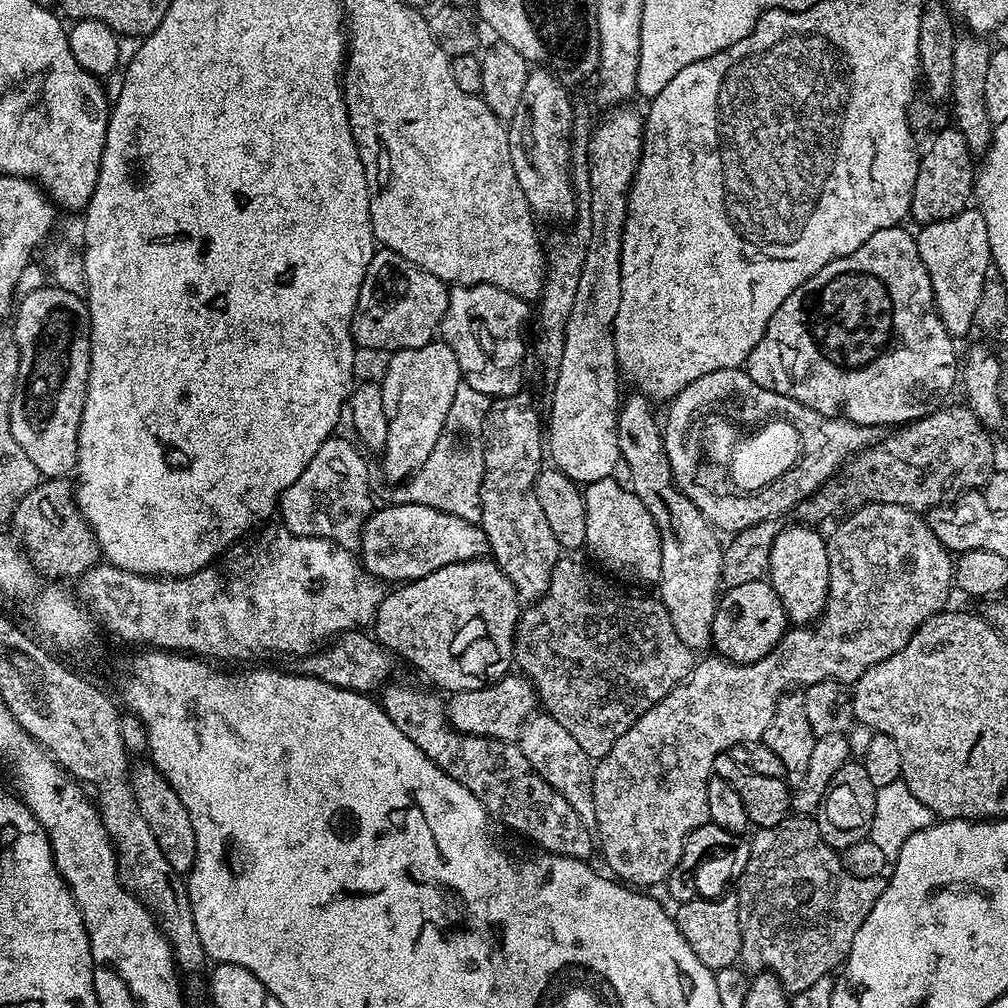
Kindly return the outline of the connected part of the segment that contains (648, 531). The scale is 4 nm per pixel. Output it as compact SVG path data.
M608 477L585 487L585 547L609 569L606 569L609 573L614 572L617 579L626 580L624 582L628 584L638 582L655 585L659 583L662 570L661 536L657 524L642 500L617 480Z

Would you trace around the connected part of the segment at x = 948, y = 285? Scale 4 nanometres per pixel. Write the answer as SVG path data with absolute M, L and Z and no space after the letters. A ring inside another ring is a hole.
M969 206L942 222L923 225L915 233L918 254L930 274L936 313L942 318L942 326L953 338L960 338L973 331L978 310L978 298L982 298L982 282L986 278L986 266L992 263L992 251L986 234L986 218L979 207Z

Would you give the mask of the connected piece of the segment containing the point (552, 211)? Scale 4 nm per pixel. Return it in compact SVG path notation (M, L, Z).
M532 70L522 80L522 102L518 102L518 110L514 110L507 125L510 142L510 162L514 162L514 178L518 178L518 186L522 186L522 194L526 194L526 202L532 208L533 217L544 220L576 219L578 197L572 188L571 174L571 138L574 116L572 116L572 100L568 97L569 89L551 72Z

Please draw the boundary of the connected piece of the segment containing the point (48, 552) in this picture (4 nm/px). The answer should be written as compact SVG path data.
M41 479L34 490L30 490L30 494L18 502L18 510L14 510L10 528L26 549L33 568L49 581L68 582L71 576L79 578L101 563L100 544L86 518L80 513L71 479Z

